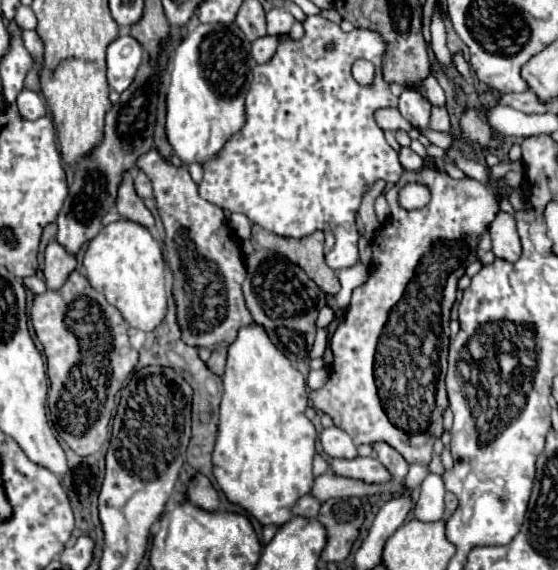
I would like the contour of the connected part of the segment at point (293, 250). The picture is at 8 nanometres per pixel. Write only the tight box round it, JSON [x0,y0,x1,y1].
[251,226,339,296]

